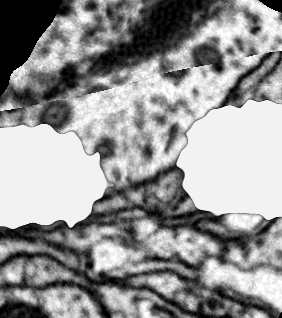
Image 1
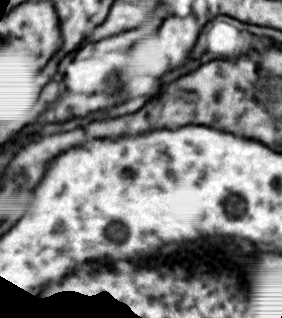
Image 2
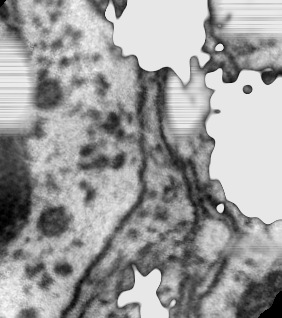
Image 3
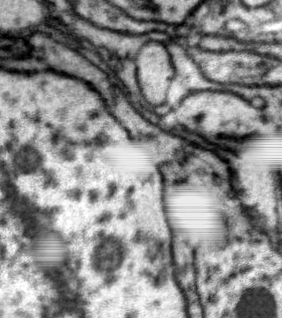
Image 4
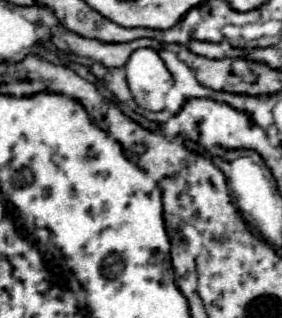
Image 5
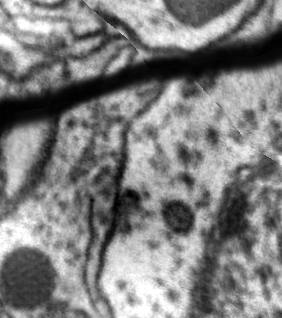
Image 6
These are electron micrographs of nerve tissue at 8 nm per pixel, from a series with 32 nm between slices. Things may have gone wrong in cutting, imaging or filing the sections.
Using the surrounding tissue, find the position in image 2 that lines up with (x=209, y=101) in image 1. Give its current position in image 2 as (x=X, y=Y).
(x=248, y=154)

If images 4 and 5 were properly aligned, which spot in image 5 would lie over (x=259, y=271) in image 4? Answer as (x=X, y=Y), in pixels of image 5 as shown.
(x=267, y=279)

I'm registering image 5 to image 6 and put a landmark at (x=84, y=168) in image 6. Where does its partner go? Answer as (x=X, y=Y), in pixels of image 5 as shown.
(x=201, y=228)

